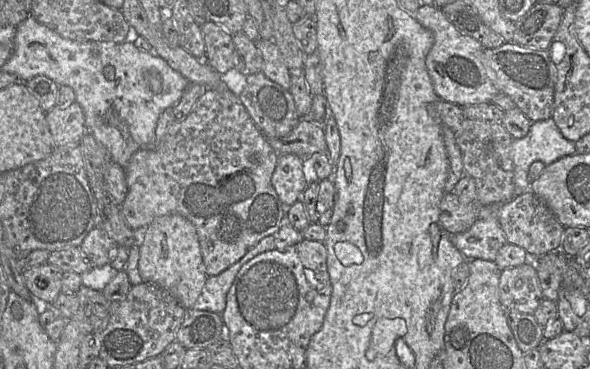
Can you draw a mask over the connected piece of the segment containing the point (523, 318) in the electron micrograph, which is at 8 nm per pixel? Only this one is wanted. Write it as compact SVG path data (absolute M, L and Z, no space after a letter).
M504 308L504 312L516 343L523 353L541 345L544 341L543 328L533 314L506 308Z

